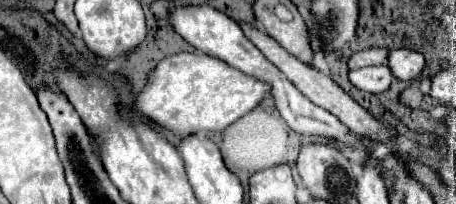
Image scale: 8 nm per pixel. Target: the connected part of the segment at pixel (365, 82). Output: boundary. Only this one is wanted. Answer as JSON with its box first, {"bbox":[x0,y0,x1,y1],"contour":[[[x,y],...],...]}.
{"bbox":[349,64,393,94],"contour":[[[379,64],[379,66],[365,66],[359,70],[351,70],[349,80],[359,90],[379,94],[379,92],[385,92],[389,88],[393,74],[391,74],[387,64]]]}

